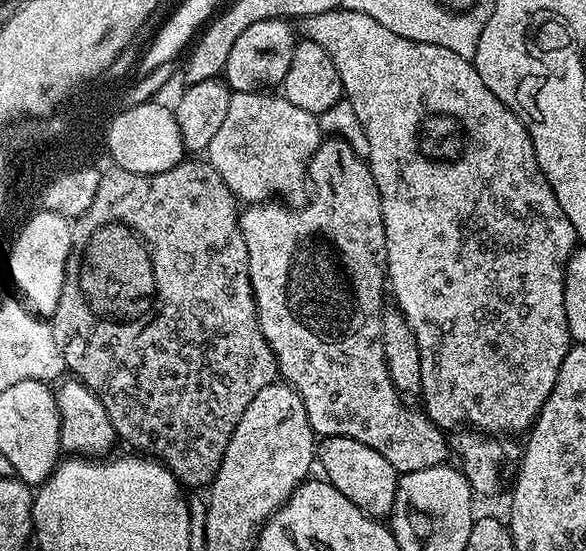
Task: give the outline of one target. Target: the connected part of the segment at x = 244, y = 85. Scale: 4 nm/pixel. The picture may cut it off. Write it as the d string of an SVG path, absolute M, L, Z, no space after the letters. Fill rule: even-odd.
M282 18L262 20L258 24L250 24L242 36L238 36L234 48L230 48L230 60L226 60L223 79L228 89L233 92L268 92L283 83L286 72L292 63L294 48L298 41L298 34L292 30L287 21Z

